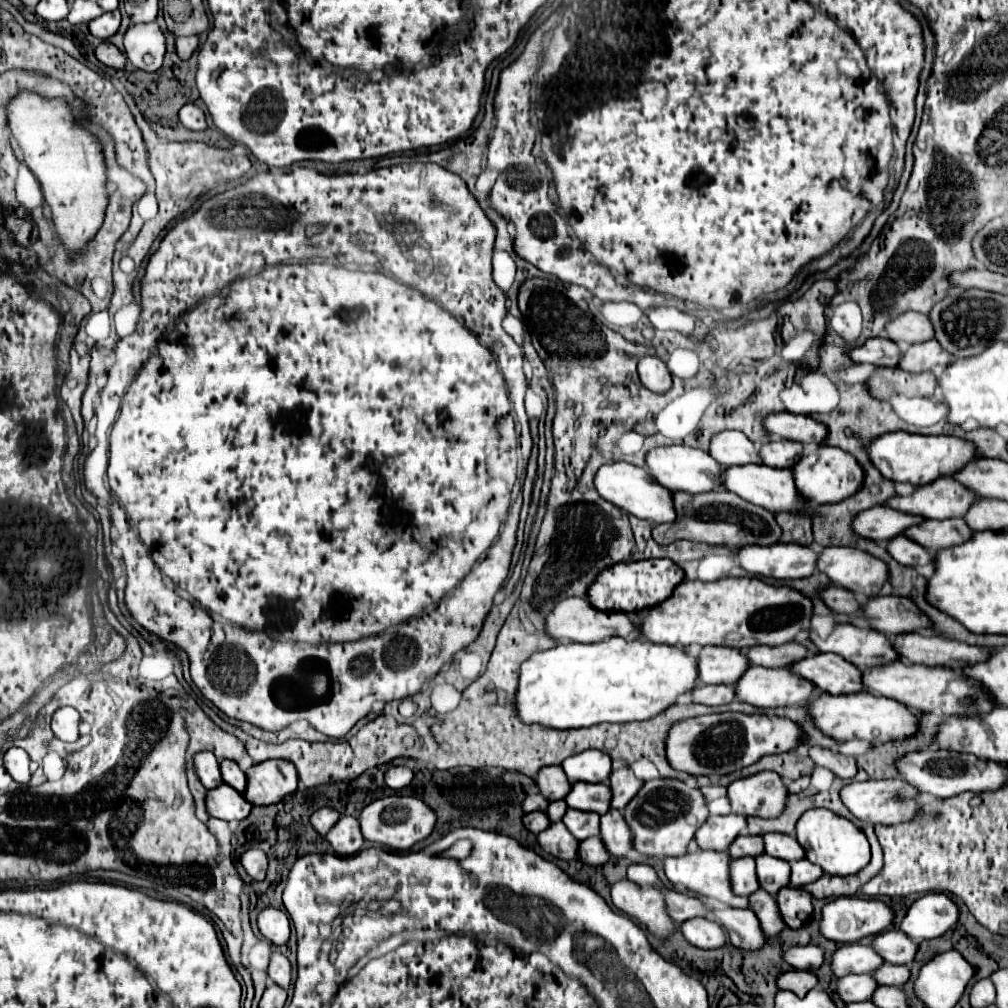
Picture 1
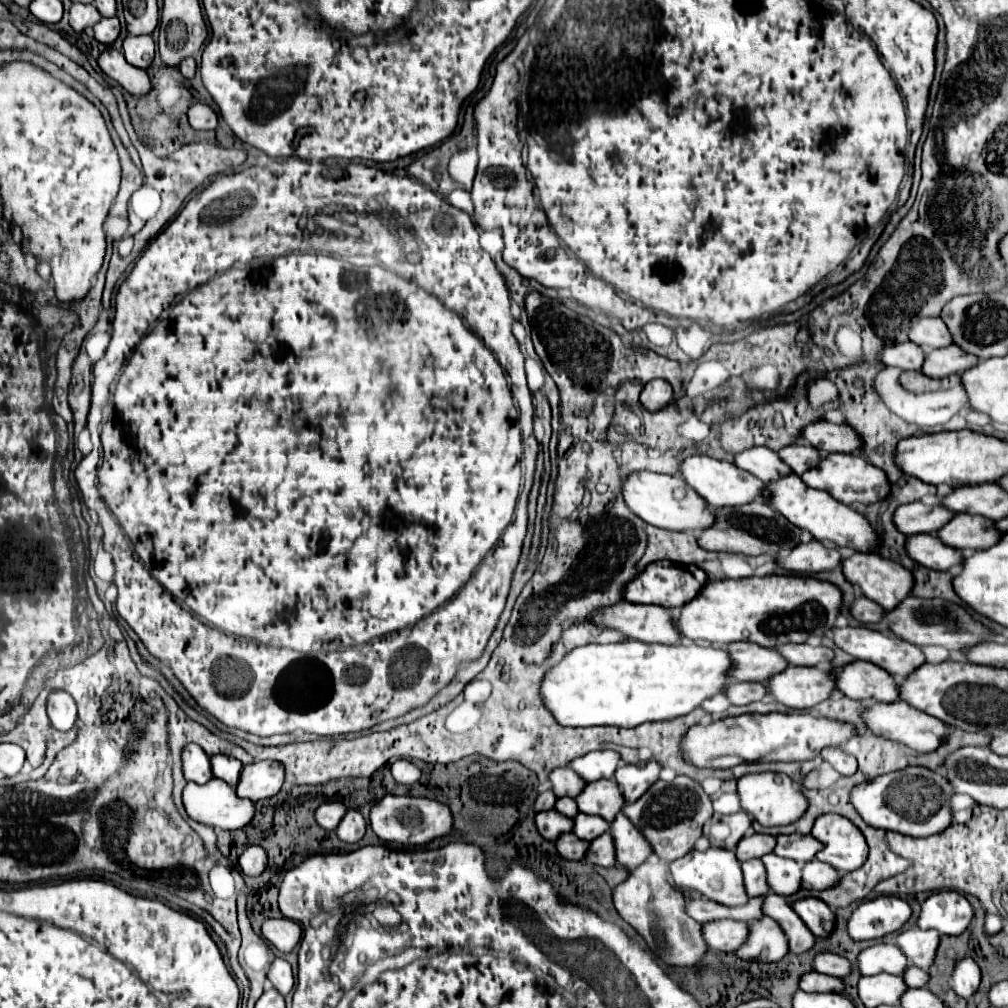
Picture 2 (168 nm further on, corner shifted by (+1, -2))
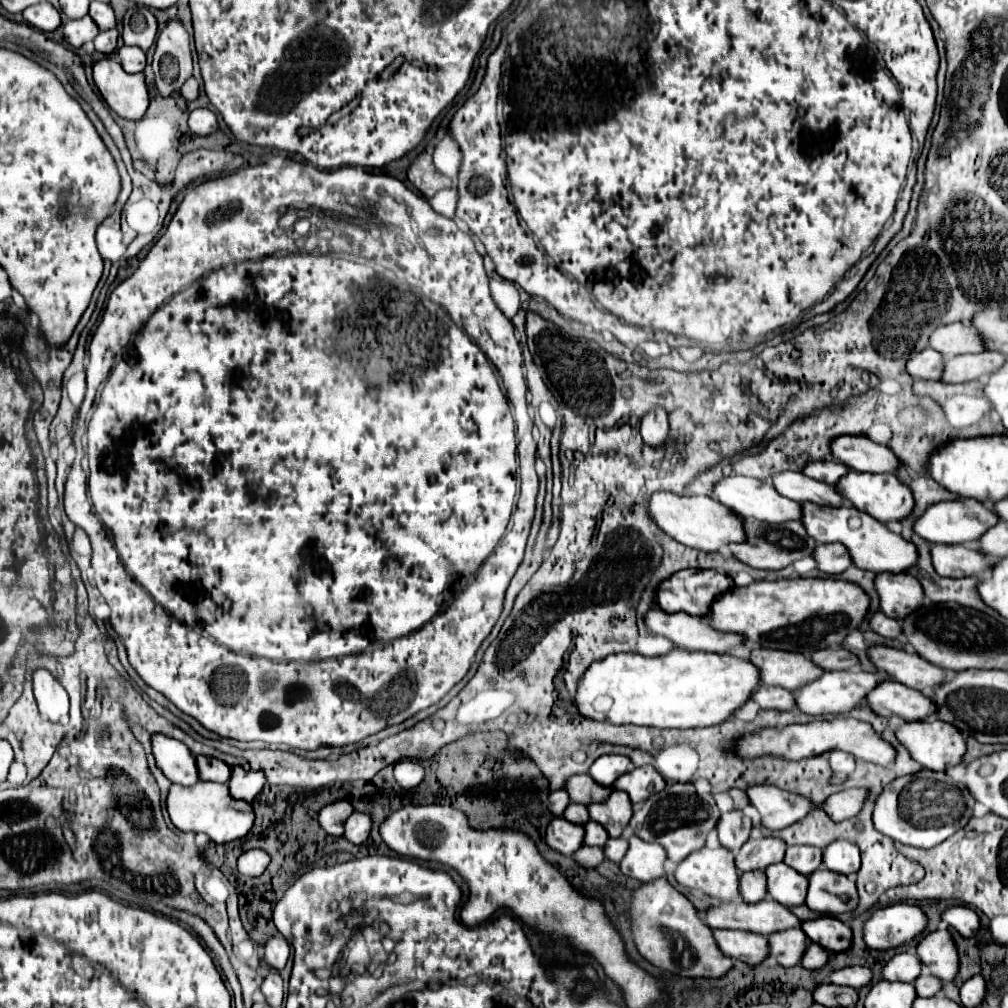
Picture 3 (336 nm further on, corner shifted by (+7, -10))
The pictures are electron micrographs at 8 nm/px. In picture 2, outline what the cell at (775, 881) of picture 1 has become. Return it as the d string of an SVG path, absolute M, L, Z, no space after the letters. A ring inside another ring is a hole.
M768 853L762 857L768 871L768 885L780 897L794 895L802 885L802 865L776 853Z

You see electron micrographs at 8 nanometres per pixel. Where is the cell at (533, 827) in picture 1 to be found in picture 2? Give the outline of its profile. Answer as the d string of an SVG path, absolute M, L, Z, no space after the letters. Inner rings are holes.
M556 809L542 811L536 815L536 827L544 839L556 841L562 833L570 833L570 829L574 827L574 819L562 817L562 813L558 813Z

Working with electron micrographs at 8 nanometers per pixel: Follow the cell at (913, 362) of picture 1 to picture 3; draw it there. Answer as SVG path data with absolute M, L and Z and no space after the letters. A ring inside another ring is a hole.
M976 353L976 355L958 355L952 359L944 359L944 369L940 381L944 383L962 383L970 379L982 379L988 373L996 371L1004 365L1006 357L1000 353Z

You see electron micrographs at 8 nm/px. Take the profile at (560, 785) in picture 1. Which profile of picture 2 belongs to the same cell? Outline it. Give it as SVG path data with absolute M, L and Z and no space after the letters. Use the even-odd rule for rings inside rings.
M554 769L554 773L550 773L550 781L552 781L552 789L558 797L578 797L578 793L586 787L586 781L582 781L582 777L578 777L578 773L574 773L572 769Z

